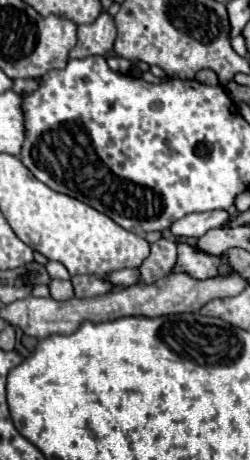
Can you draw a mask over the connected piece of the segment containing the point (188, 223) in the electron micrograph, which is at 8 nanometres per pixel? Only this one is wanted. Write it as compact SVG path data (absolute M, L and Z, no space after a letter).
M212 210L212 212L200 212L200 214L186 214L184 218L176 220L170 226L172 236L176 238L200 238L206 234L210 228L224 226L228 222L228 212L226 210Z

